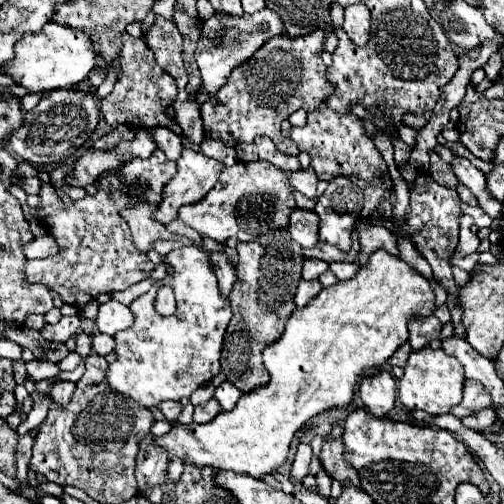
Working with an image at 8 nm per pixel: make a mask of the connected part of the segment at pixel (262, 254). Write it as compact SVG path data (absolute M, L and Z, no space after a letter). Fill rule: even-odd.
M289 227L269 231L267 235L249 243L237 243L237 251L237 283L229 297L233 317L223 341L221 369L239 389L249 391L269 381L269 375L261 365L261 349L265 349L269 341L277 339L277 333L281 333L285 327L285 317L289 317L289 313L293 313L297 307L293 299L301 281L301 267L305 257L301 253L301 245L291 239Z

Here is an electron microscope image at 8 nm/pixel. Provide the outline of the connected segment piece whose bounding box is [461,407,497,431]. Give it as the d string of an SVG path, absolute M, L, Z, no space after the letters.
M489 407L489 409L485 409L477 415L469 415L469 417L461 419L461 421L463 421L465 427L469 427L473 431L483 431L483 429L489 429L497 421L497 415L495 415L495 409Z

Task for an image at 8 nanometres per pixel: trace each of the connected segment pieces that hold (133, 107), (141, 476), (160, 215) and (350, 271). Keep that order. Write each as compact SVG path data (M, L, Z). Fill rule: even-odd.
M123 33L123 47L121 47L121 79L115 83L115 89L101 101L101 113L111 127L169 127L171 131L181 135L179 125L167 115L169 105L177 97L177 83L169 73L165 73L153 57L153 51L147 47L143 37L131 37Z
M151 435L141 439L139 453L137 453L137 467L135 467L137 487L139 487L141 495L149 487L165 483L167 463L169 463L169 457L167 457L165 449L161 449L159 445L153 445L153 437Z
M183 147L181 157L177 159L177 175L165 185L163 201L157 207L155 219L161 223L177 219L179 207L201 201L215 187L223 169L225 165L221 161Z
M335 261L329 265L329 269L343 281L343 279L353 279L357 275L357 271L361 269L361 265L357 263L343 263L343 261Z

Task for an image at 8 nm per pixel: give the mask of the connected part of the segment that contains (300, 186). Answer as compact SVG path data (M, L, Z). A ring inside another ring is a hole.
M309 167L307 171L297 171L289 177L289 183L299 191L303 193L305 197L309 199L315 199L315 191L317 191L317 177L313 173L313 169Z

